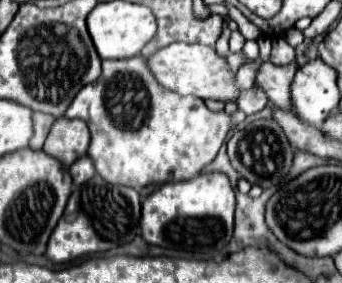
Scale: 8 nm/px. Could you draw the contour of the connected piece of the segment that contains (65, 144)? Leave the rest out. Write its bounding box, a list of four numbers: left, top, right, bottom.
[43,116,89,166]

